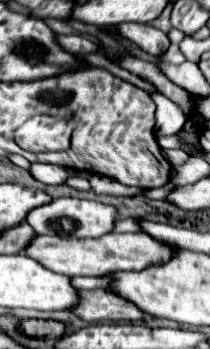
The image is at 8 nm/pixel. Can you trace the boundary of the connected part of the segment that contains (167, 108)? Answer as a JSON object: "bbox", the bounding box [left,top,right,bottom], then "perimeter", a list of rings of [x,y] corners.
{"bbox":[153,94,185,130],"perimeter":[[[153,94],[153,102],[157,104],[155,110],[155,130],[181,130],[185,124],[183,112],[163,94]]]}

